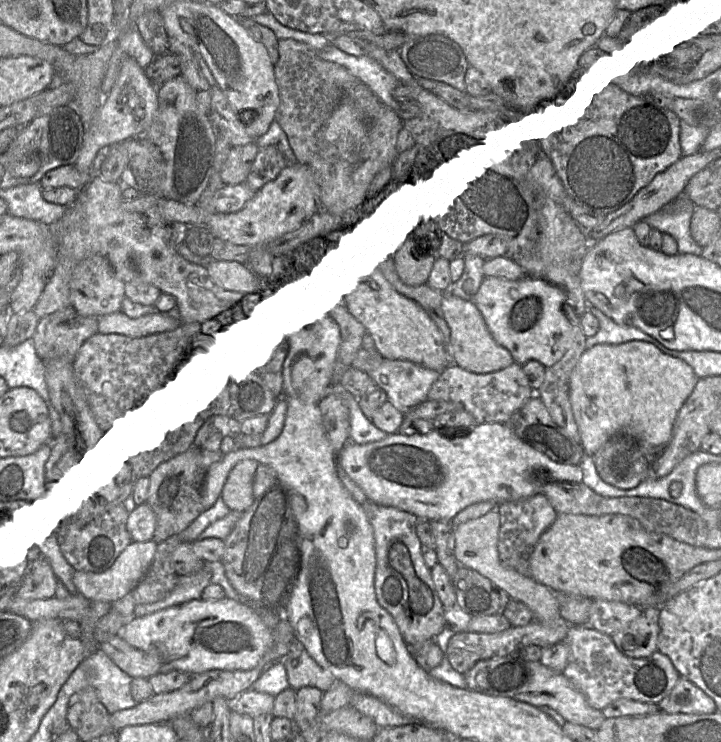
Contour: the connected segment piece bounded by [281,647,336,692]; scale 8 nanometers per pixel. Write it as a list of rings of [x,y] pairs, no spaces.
[[[303,647],[301,655],[296,658],[297,665],[293,666],[293,660],[281,661],[287,672],[289,685],[292,689],[297,690],[304,686],[316,687],[322,692],[328,690],[335,682],[334,675],[322,668]]]

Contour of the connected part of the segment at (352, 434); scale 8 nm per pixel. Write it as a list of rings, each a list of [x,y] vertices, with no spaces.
[[[332,382],[332,391],[340,396],[349,409],[349,440],[357,444],[366,444],[384,439],[388,434],[373,424],[362,412],[356,397],[338,383]]]

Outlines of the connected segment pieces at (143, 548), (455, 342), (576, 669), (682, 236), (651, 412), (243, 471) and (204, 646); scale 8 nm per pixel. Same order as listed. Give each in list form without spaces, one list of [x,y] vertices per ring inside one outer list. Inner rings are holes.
[[[150,539],[147,541],[131,541],[128,546],[116,557],[114,562],[101,572],[73,570],[73,581],[77,592],[89,600],[101,600],[114,602],[127,594],[143,577],[151,561],[153,560],[157,543]]]
[[[443,291],[441,308],[450,328],[450,341],[447,352],[457,365],[473,372],[492,372],[514,363],[511,353],[499,345],[491,335],[485,320],[472,300],[465,300]]]
[[[570,625],[565,642],[571,654],[562,673],[583,693],[587,703],[598,710],[619,699],[658,704],[671,692],[680,677],[666,655],[656,651],[644,658],[625,656],[617,649],[611,636],[589,625]]]
[[[681,195],[667,206],[643,219],[652,229],[671,235],[677,242],[679,254],[701,256],[702,249],[693,239],[690,222],[695,204]]]
[[[633,340],[621,344],[597,344],[586,349],[570,374],[569,398],[584,454],[593,456],[611,437],[624,434],[640,445],[661,447],[671,438],[677,414],[699,378],[683,360],[664,354],[653,344]]]
[[[244,459],[229,472],[221,491],[221,498],[231,511],[246,511],[254,502],[253,480],[257,461]]]
[[[193,599],[149,615],[133,617],[120,635],[131,646],[155,657],[162,672],[180,670],[190,675],[208,670],[250,670],[256,667],[273,642],[272,629],[249,606],[234,599]]]

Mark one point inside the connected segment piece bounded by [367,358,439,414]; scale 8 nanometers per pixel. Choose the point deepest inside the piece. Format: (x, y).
(407, 384)

